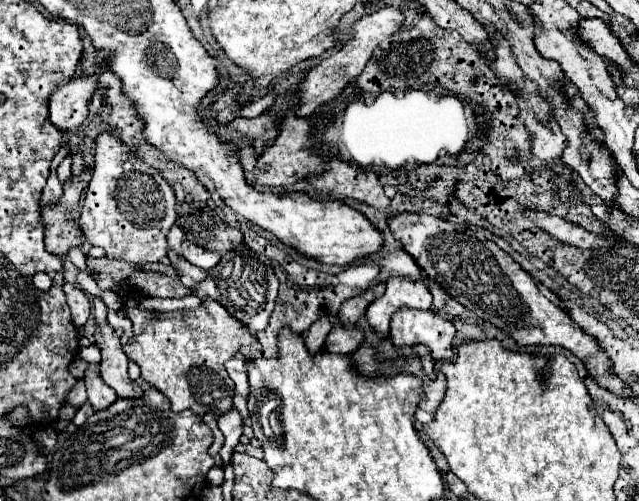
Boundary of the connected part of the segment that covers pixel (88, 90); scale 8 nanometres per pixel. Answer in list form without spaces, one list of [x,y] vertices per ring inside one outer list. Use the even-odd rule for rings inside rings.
[[[98,73],[88,77],[70,77],[50,95],[50,119],[60,129],[74,129],[88,117],[88,103],[96,91]]]

